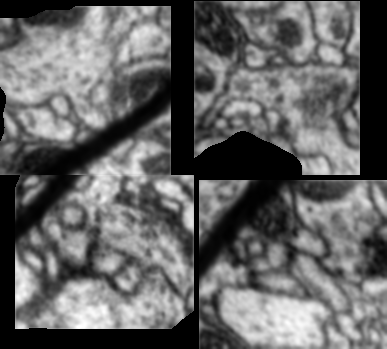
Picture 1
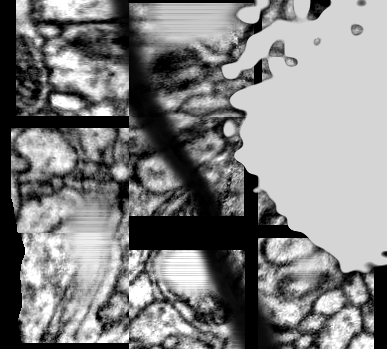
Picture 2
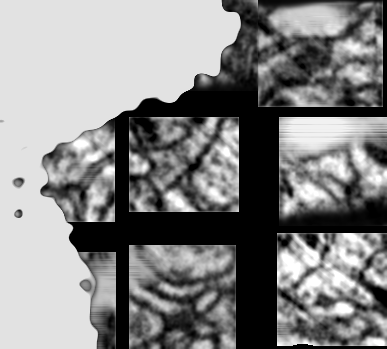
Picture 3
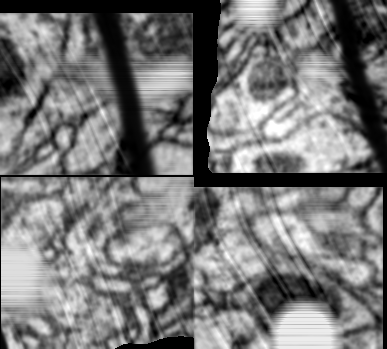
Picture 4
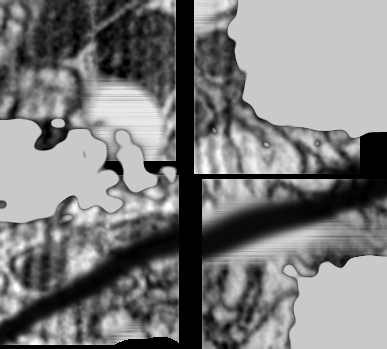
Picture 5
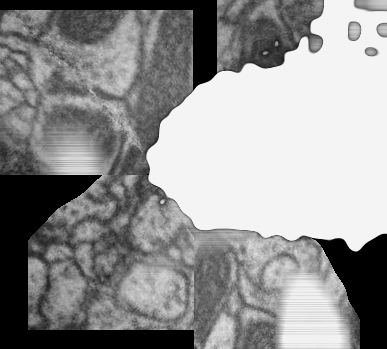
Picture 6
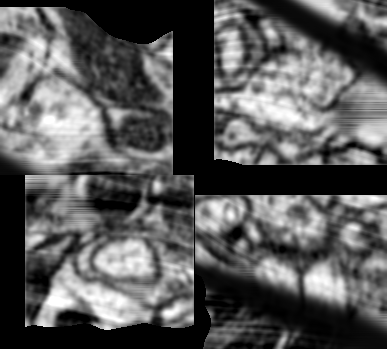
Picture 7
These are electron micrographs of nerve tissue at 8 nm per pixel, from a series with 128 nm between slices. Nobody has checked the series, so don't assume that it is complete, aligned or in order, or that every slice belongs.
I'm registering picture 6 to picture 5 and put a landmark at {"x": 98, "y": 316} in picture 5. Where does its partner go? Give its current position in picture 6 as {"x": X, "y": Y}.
{"x": 144, "y": 195}

